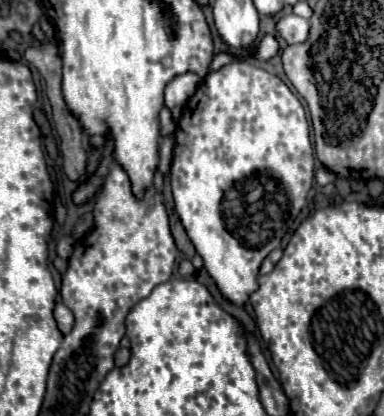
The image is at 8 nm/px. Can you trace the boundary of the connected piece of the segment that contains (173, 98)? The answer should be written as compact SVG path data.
M184 73L184 75L176 75L168 85L166 85L166 91L164 91L164 101L166 101L166 107L172 109L176 105L184 105L192 95L194 91L198 89L200 85L200 77L194 75L194 73Z

